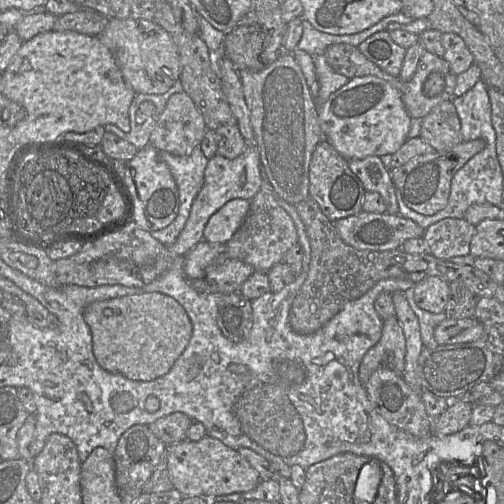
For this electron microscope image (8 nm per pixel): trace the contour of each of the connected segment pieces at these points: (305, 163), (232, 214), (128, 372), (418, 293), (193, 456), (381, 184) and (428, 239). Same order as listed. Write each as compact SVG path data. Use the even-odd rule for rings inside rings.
M283 52L262 70L238 73L265 175L278 198L296 205L310 197L309 164L315 147L324 139L317 101L291 52Z
M235 198L223 205L209 218L204 228L204 239L226 244L241 226L248 213L250 201Z
M160 292L94 301L85 307L83 317L91 330L97 363L130 380L151 381L168 373L192 336L192 323L183 306Z
M426 277L414 287L417 306L433 314L445 312L450 297L449 283L439 277Z
M208 434L198 441L185 439L166 445L170 479L184 497L214 497L244 493L257 487L261 478L257 470L235 450Z
M369 156L361 160L351 159L348 161L348 166L352 173L359 178L366 192L378 192L381 195L388 214L399 214L396 188L390 171L384 167L380 157Z
M444 219L425 230L423 238L429 247L429 253L437 259L451 261L454 257L464 257L470 254L470 243L476 227L465 219Z

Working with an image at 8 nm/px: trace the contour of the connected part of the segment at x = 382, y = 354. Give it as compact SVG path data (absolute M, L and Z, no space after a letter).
M397 317L384 320L381 339L362 358L358 372L359 380L364 385L373 371L380 366L388 367L402 375L405 353L405 336Z

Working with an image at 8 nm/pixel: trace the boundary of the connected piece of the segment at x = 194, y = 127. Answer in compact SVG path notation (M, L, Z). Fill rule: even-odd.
M182 91L173 94L160 115L153 129L149 144L158 151L166 151L173 155L190 155L196 146L199 146L207 131L204 116L199 111L189 95Z

